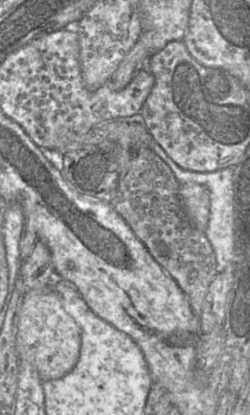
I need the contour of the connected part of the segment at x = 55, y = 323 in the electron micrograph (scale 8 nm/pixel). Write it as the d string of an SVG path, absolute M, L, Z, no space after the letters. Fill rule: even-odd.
M39 287L26 293L20 309L16 335L19 360L32 364L41 381L55 380L74 368L79 359L80 346L80 329L65 311L59 295L52 287Z

